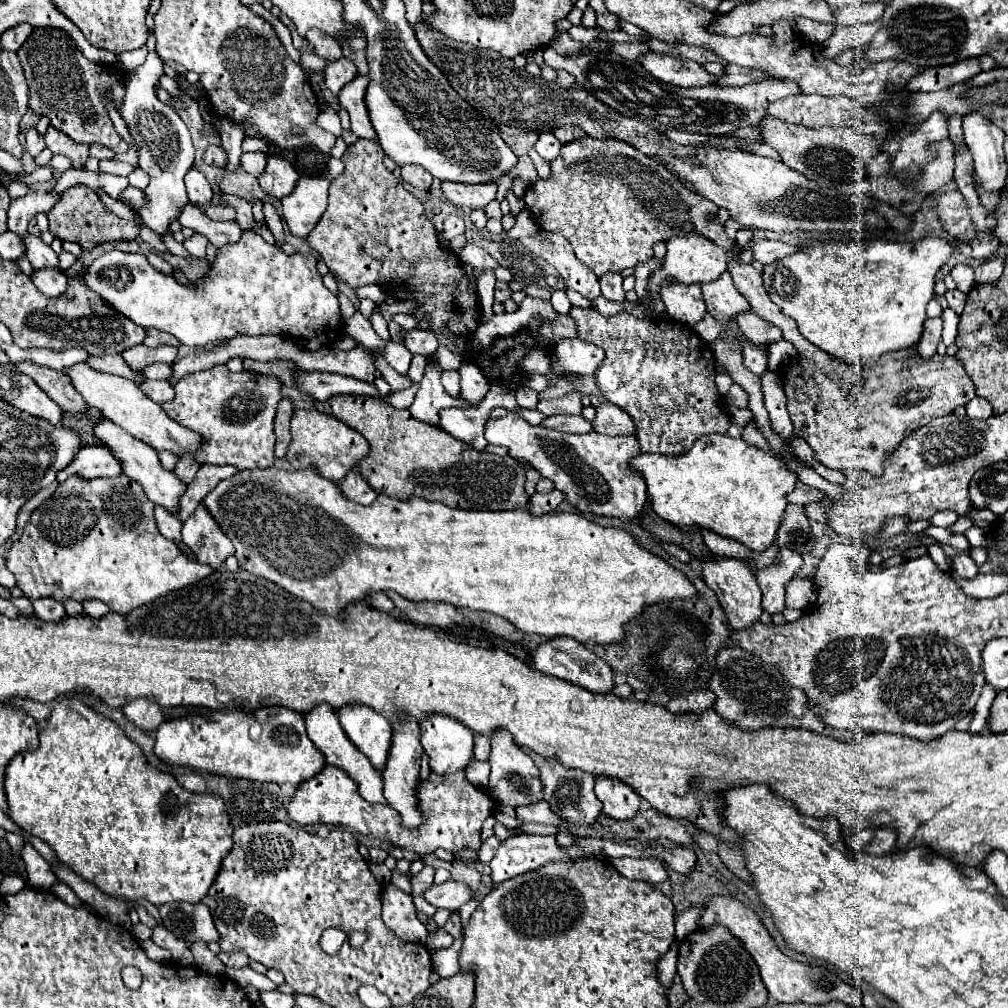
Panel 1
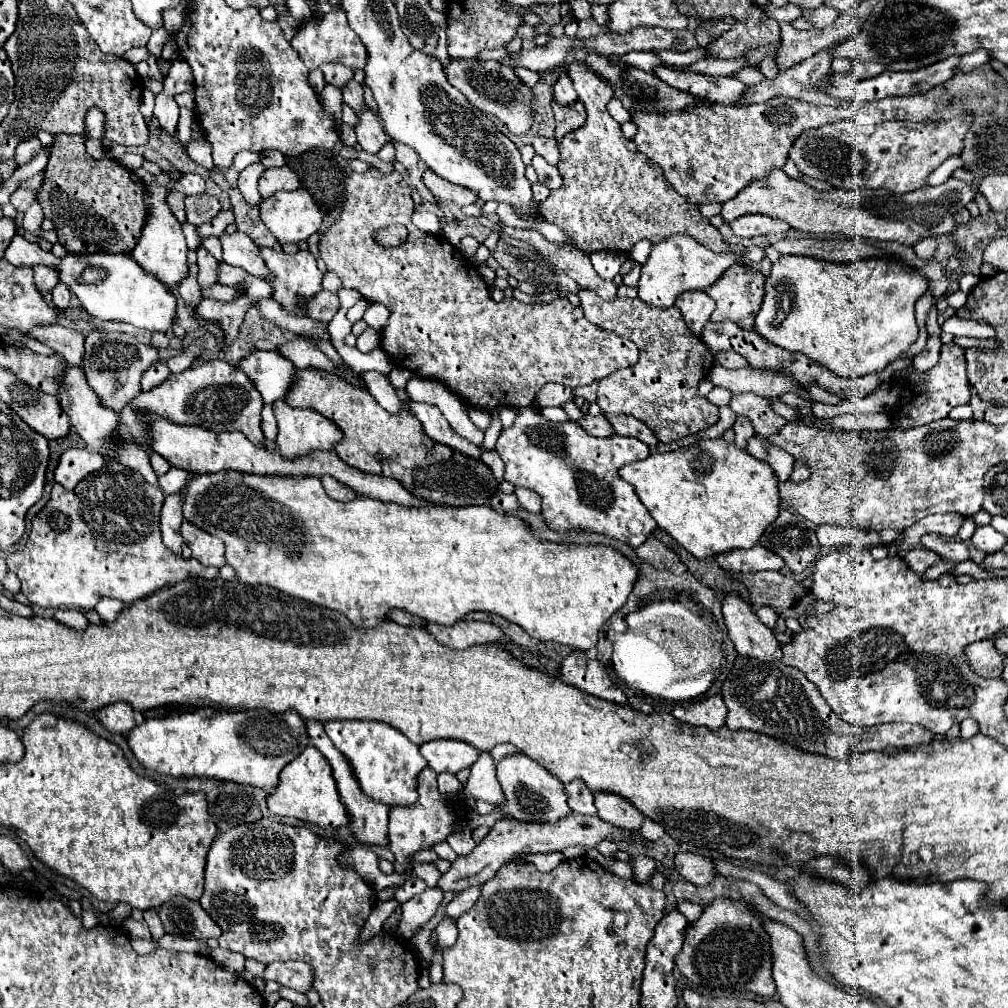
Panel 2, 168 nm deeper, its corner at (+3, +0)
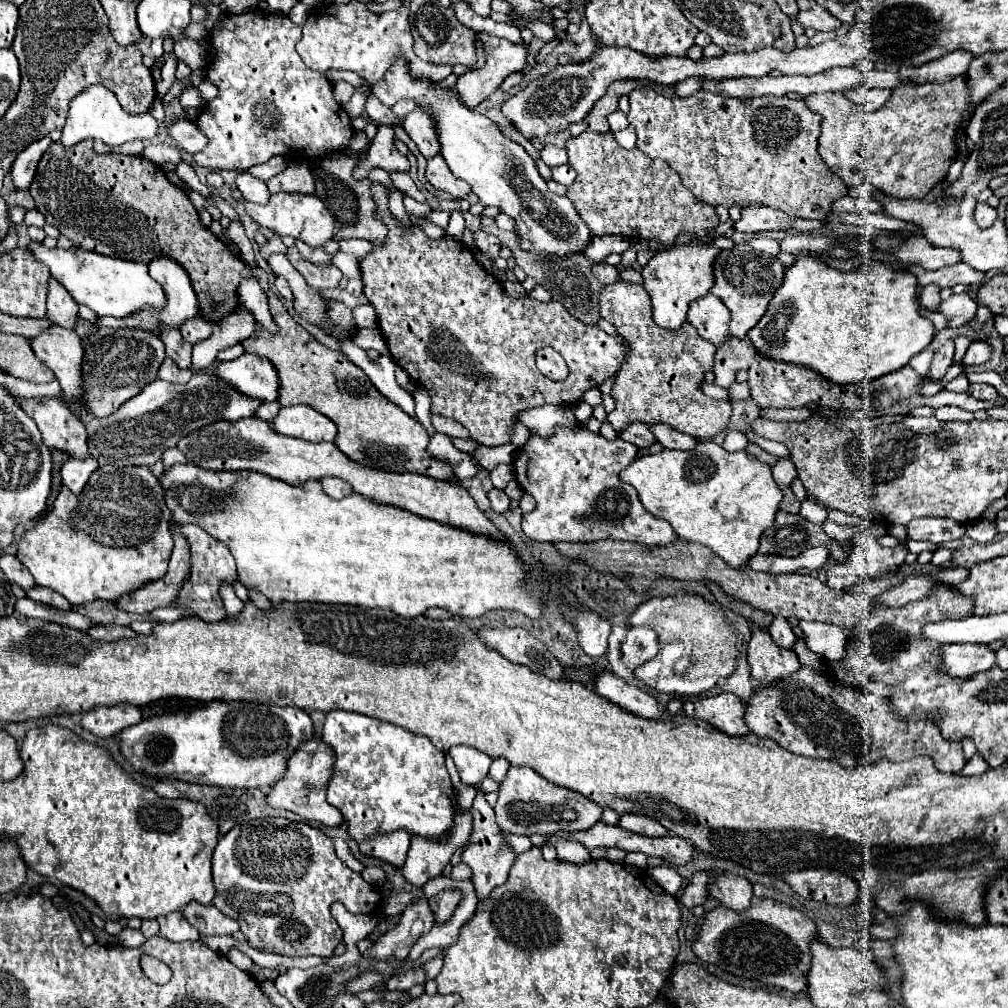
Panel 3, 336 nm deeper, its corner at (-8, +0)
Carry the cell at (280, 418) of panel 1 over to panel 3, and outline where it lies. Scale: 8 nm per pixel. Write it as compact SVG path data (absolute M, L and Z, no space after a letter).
M264 400L264 402L260 404L260 408L256 410L256 416L258 416L258 418L264 418L266 422L272 422L274 416L278 414L278 410L280 410L280 404L278 404L278 402L268 402L268 400Z

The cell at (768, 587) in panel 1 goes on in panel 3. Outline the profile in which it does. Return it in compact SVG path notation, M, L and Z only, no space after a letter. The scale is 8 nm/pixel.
M782 616L774 618L774 622L770 624L768 632L770 632L770 638L772 638L772 642L776 642L776 646L780 646L780 648L786 648L786 650L792 650L792 648L794 648L796 636L794 636L794 632L792 632L792 626L788 624L788 620L786 620L786 618L782 618Z

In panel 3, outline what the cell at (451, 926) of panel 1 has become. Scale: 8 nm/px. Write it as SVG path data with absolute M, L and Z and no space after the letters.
M478 792L476 800L474 800L474 806L470 810L473 820L473 830L470 837L470 846L464 850L462 854L462 862L468 864L474 872L472 880L476 884L476 890L478 890L478 898L488 898L488 894L506 882L508 878L508 872L510 872L510 866L514 864L516 860L516 852L512 850L512 846L504 840L502 836L502 828L496 824L494 820L494 808L484 800L484 792Z

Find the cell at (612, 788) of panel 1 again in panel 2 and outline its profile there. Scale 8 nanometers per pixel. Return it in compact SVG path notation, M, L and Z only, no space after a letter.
M593 794L595 806L599 810L599 818L605 822L611 822L613 826L619 826L623 830L639 828L643 822L643 814L631 806L625 798L619 798L619 794Z

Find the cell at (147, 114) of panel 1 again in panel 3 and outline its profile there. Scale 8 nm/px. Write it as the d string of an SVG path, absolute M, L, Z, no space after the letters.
M160 256L160 258L154 258L150 262L150 276L164 288L164 294L166 294L166 306L162 310L138 310L138 314L130 314L126 318L114 318L114 317L99 317L94 324L90 325L87 336L93 334L96 330L102 327L108 327L113 329L118 328L140 328L140 330L146 330L146 332L158 332L162 330L164 326L170 326L170 328L180 328L188 318L194 318L198 316L198 300L196 300L196 294L194 294L194 288L190 284L190 278L186 274L186 270L174 262L172 258L166 258L166 256Z

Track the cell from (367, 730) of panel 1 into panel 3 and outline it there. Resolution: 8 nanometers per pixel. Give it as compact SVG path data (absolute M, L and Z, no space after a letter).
M334 710L326 714L322 742L328 744L336 756L332 778L328 782L328 802L342 812L344 822L348 824L348 834L356 844L372 838L374 834L390 834L396 830L406 830L410 836L422 836L428 840L448 838L456 814L454 786L444 766L444 752L438 750L428 738L358 712Z

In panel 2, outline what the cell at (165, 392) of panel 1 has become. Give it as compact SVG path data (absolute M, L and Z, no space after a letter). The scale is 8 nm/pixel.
M157 362L155 366L151 366L151 368L143 374L143 378L141 378L141 390L147 392L147 390L163 384L163 382L169 378L169 374L171 374L169 368L167 368L163 362Z

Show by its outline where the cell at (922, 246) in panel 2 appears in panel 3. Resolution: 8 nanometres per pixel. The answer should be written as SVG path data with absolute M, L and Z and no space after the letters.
M966 262L946 266L946 268L934 272L916 272L916 264L912 265L909 270L916 276L920 287L938 284L940 288L946 288L946 286L954 288L956 284L980 284L986 278L984 272L978 272L972 266L966 266Z

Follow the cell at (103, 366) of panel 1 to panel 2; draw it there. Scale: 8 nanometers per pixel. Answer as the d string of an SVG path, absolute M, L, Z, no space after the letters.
M43 326L43 328L35 328L31 336L43 342L45 346L53 348L57 354L61 354L69 366L75 368L83 366L85 336L81 332L63 326Z

